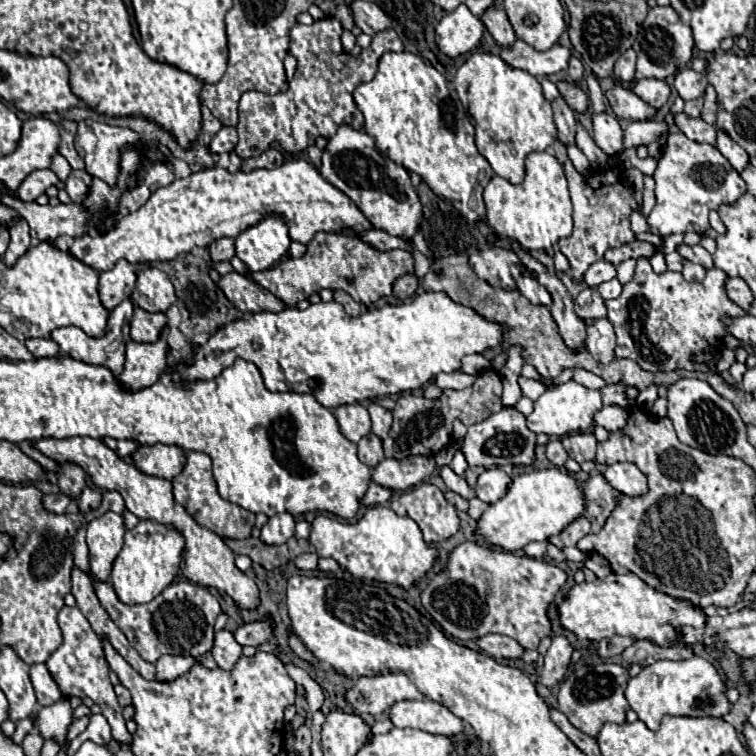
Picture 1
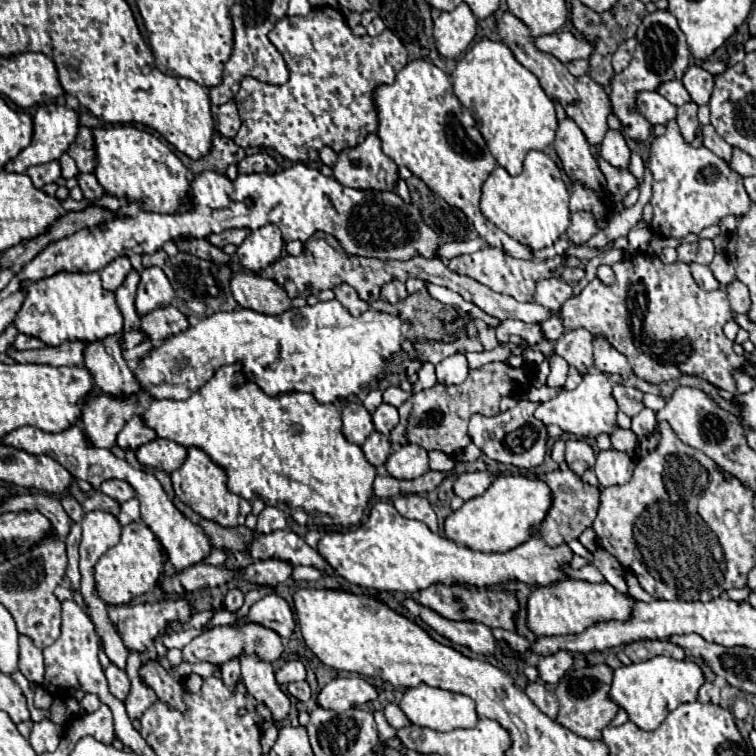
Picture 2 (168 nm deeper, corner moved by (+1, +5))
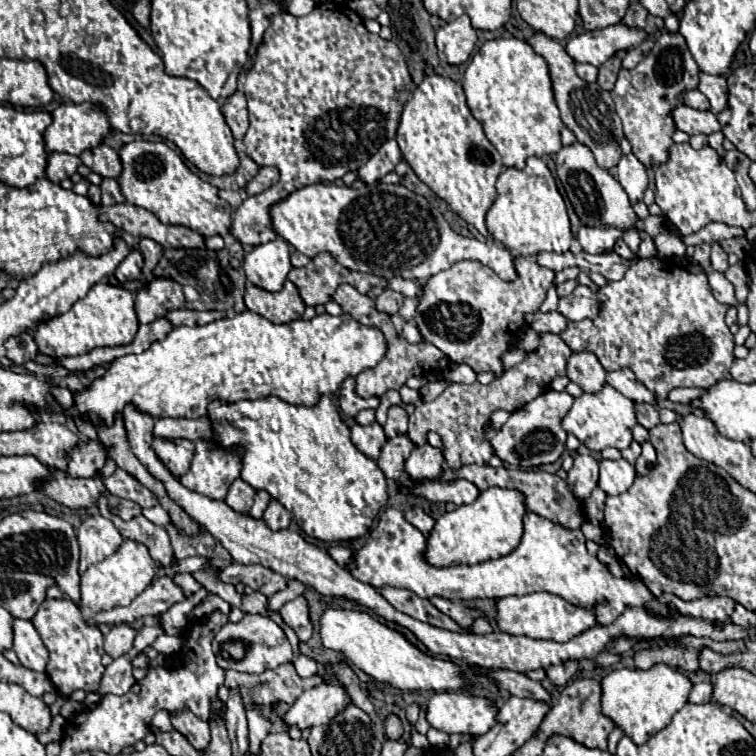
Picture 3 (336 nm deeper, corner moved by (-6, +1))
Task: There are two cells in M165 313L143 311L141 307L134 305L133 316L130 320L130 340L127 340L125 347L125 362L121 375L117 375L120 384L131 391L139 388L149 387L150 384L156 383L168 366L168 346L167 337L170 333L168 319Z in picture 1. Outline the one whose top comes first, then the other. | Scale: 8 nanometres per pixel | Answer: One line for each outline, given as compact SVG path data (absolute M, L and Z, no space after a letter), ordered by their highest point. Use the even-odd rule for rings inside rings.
M134 305L133 316L130 320L130 337L140 343L152 343L158 340L162 328L168 324L165 313L143 311Z
M168 324L162 328L158 340L152 343L140 343L127 340L125 347L125 362L121 375L117 375L120 384L131 391L139 388L149 387L156 383L168 366L168 346L167 337L170 333Z

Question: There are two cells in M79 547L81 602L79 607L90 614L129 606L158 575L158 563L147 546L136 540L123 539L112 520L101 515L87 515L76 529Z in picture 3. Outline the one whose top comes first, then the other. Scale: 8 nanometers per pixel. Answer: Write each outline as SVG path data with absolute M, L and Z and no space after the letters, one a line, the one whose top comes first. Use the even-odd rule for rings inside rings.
M87 515L76 529L79 547L79 573L101 560L105 560L120 548L123 536L112 520L101 515Z
M123 539L122 544L114 554L92 566L89 566L81 580L81 602L79 607L84 611L92 610L90 614L112 610L112 608L129 606L146 587L152 584L158 575L160 565L150 555L147 546L136 540Z

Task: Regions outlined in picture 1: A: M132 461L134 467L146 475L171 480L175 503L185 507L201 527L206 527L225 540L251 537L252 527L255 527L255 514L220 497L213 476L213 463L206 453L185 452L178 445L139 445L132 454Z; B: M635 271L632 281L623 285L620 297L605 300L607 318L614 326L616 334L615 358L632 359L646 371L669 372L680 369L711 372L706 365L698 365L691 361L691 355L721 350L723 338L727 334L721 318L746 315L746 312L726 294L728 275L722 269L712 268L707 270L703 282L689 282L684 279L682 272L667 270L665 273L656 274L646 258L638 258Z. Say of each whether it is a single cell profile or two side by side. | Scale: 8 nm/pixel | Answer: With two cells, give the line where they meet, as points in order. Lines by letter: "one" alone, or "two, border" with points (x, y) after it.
A: two, border (187, 452), (184, 466), (171, 480)
B: one

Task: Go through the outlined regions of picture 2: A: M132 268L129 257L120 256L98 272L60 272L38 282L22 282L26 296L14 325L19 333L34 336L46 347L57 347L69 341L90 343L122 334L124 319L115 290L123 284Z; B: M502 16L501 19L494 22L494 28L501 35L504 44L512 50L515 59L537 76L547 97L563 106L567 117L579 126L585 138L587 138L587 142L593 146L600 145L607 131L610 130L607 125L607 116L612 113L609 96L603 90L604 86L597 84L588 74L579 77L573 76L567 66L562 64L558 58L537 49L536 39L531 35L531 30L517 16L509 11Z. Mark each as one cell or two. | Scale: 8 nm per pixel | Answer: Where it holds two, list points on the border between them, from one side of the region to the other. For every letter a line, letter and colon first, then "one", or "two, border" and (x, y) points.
A: two, border (98, 272), (101, 284), (114, 293)
B: one

